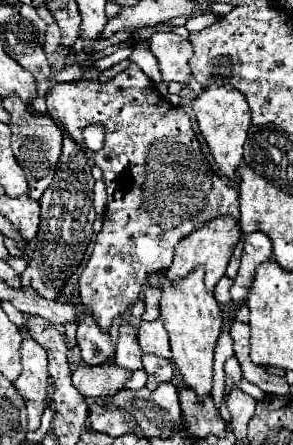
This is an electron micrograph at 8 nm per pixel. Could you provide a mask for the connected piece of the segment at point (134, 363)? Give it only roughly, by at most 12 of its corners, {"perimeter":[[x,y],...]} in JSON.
{"perimeter":[[119,328],[115,364],[133,372],[141,368],[135,328]]}

